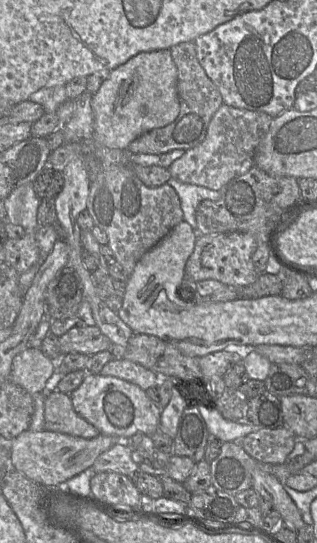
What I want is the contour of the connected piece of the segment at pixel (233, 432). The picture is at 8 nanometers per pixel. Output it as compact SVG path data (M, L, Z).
M200 405L198 410L205 421L209 434L213 434L222 442L240 443L246 435L260 429L254 424L227 420L214 406Z

